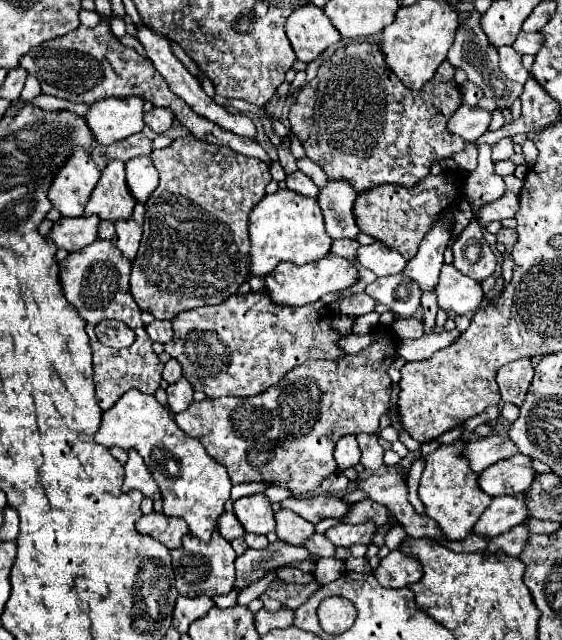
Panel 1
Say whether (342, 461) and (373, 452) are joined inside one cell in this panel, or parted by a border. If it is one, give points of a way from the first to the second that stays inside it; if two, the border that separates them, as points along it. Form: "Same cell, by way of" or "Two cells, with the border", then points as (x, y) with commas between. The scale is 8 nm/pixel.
Two cells, with the border (356, 435), (362, 453), (360, 462)

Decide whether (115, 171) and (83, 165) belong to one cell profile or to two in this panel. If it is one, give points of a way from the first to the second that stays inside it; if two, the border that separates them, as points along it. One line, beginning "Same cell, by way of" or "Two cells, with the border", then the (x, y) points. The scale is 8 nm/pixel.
Two cells, with the border (84, 216), (84, 210), (89, 202), (89, 197), (95, 185), (97, 185), (97, 181), (100, 179), (100, 170)

